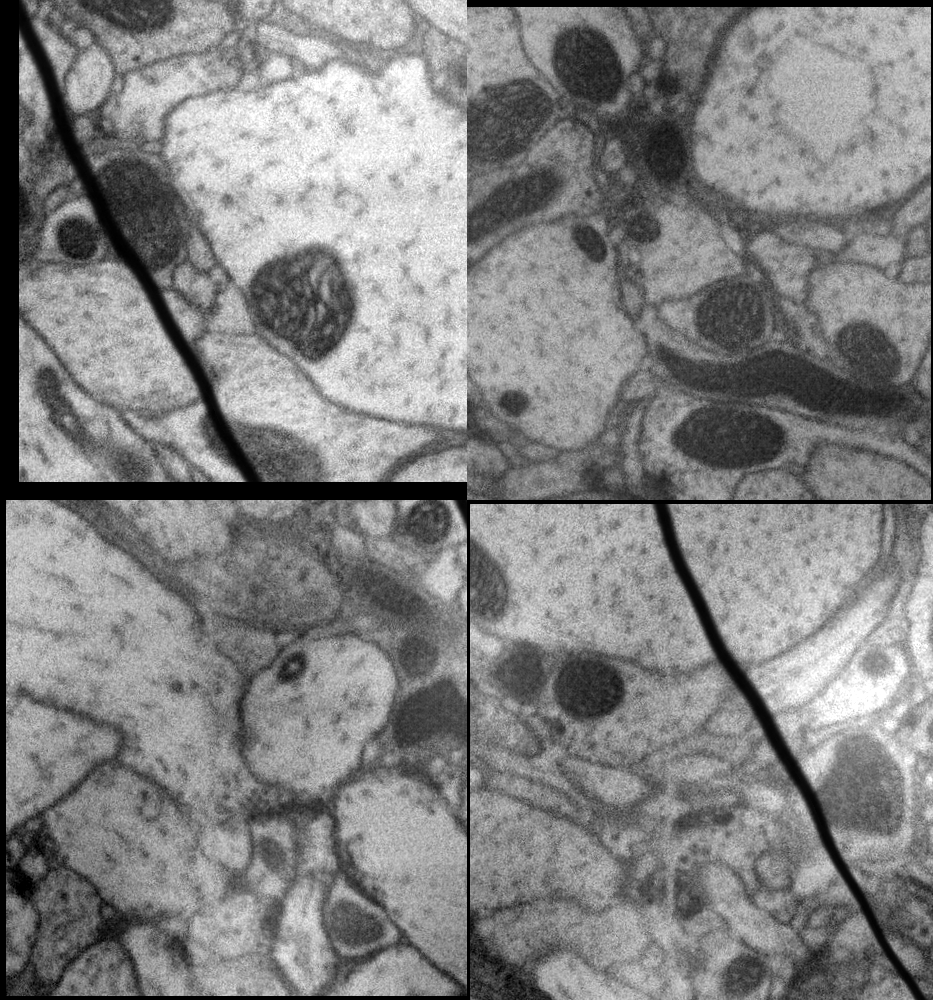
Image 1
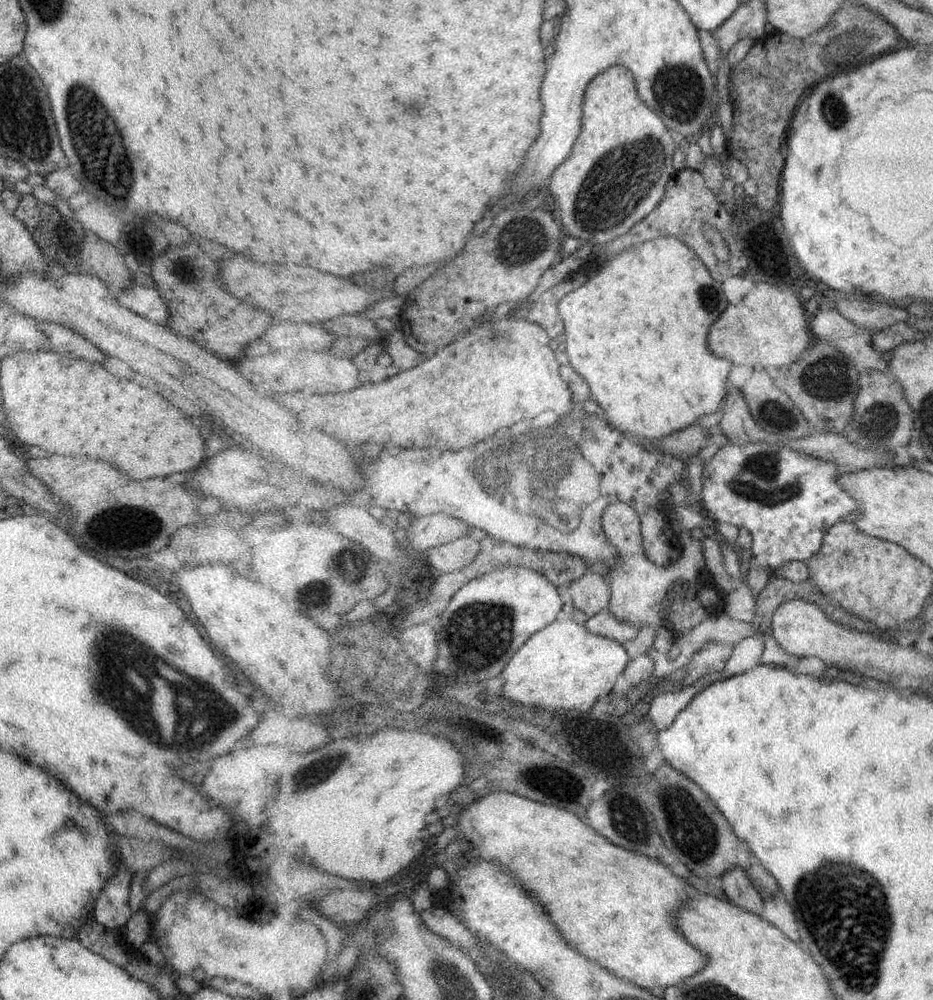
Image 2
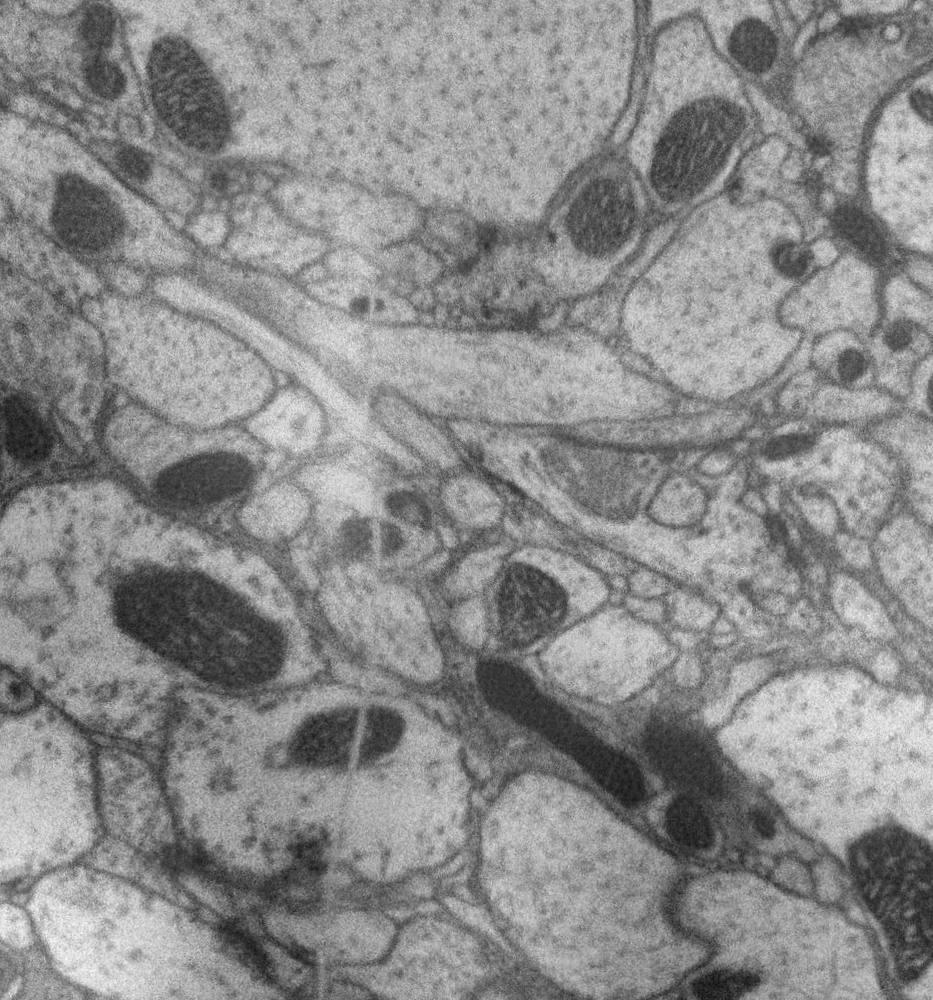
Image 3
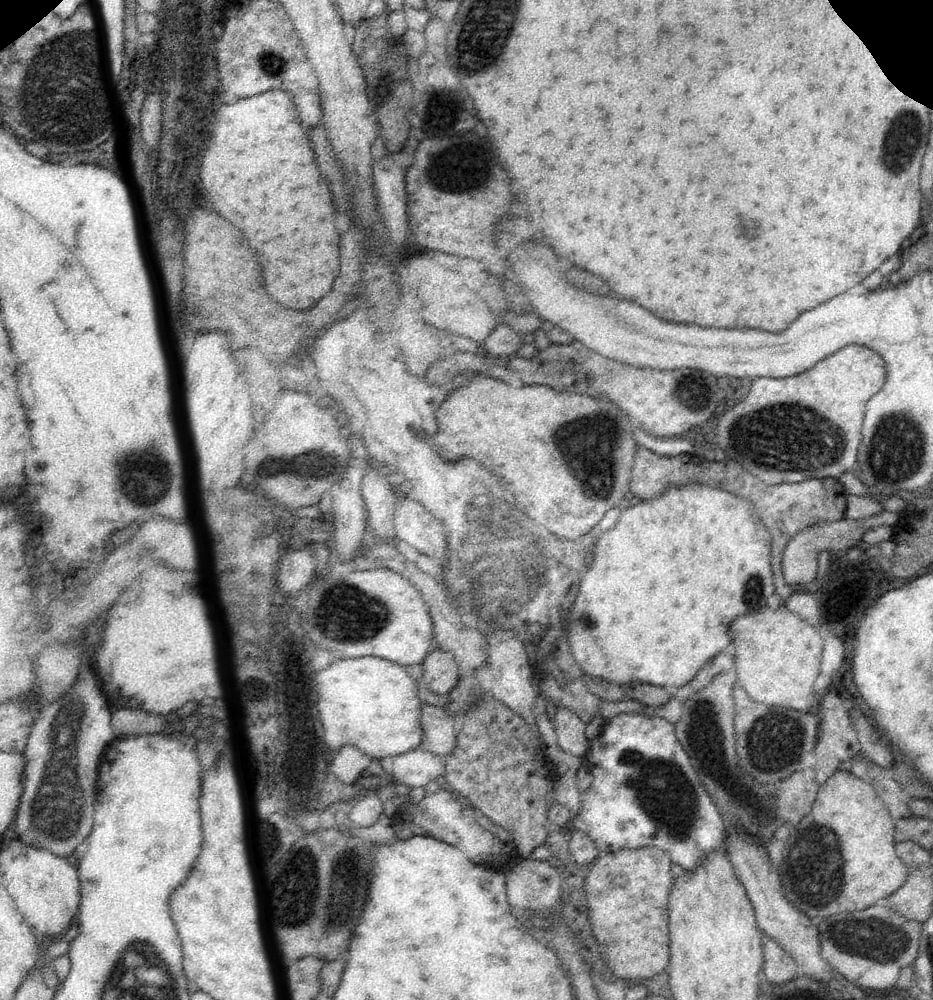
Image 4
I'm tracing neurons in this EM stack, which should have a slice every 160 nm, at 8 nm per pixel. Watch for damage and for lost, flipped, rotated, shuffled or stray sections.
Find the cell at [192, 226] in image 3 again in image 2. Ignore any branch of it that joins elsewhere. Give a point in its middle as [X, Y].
[146, 301]

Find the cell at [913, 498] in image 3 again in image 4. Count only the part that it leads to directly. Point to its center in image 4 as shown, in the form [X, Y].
[715, 976]

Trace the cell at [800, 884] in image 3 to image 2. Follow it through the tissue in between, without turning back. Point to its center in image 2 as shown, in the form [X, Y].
[737, 887]

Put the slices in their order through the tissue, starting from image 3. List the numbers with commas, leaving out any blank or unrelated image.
3, 2, 4, 1

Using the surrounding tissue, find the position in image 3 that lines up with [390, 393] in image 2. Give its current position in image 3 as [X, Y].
[447, 339]

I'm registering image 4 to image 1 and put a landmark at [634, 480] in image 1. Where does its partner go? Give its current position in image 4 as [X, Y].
[586, 763]

